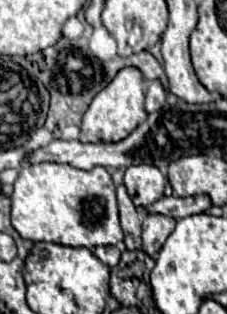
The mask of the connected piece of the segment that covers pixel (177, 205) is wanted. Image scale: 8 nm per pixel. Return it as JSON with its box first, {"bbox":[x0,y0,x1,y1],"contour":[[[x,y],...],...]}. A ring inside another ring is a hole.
{"bbox":[147,195,211,219],"contour":[[[199,195],[195,199],[179,199],[179,197],[163,197],[155,201],[151,207],[147,207],[147,213],[159,213],[173,219],[183,219],[195,213],[203,213],[211,203],[207,203],[205,195]]]}

